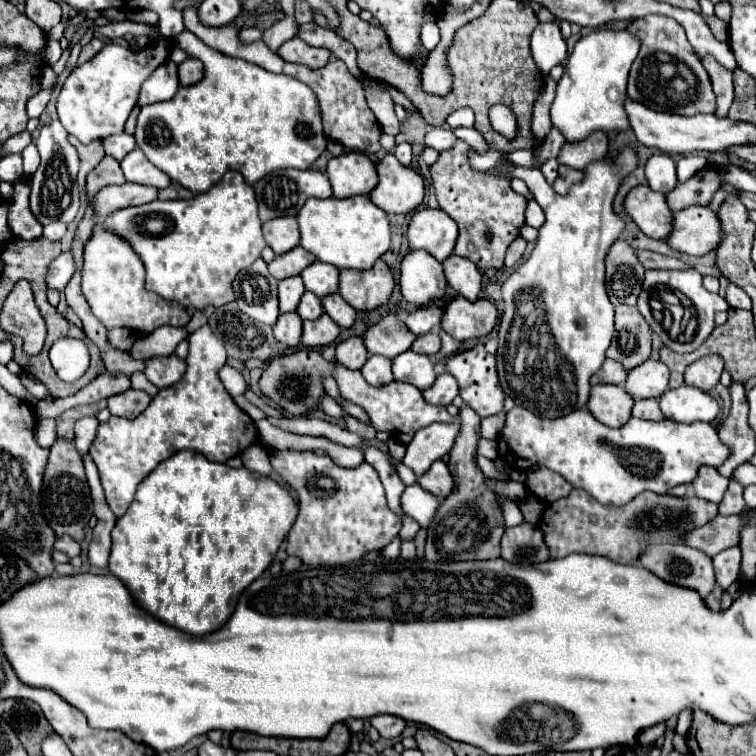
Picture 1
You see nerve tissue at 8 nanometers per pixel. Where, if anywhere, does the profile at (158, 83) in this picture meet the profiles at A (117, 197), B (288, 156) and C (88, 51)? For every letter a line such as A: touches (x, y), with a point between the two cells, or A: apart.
A: apart
B: touches (162, 101)
C: apart

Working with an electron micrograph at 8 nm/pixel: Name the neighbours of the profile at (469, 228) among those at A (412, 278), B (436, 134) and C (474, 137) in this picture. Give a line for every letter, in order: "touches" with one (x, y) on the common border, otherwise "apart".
A: apart
B: touches (450, 148)
C: touches (466, 143)

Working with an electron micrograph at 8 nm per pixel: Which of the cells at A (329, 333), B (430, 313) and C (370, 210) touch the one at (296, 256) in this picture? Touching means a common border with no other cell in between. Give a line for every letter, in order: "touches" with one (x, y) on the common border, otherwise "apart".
A: apart
B: apart
C: touches (308, 251)

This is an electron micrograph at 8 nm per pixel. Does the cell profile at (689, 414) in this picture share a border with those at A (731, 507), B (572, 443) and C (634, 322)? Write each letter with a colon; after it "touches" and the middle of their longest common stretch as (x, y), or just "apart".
A: apart
B: touches (686, 422)
C: apart

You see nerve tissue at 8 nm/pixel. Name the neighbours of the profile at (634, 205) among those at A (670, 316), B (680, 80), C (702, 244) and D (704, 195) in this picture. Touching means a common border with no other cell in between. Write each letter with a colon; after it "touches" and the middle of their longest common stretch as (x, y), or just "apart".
A: apart
B: apart
C: touches (671, 226)
D: touches (667, 203)

